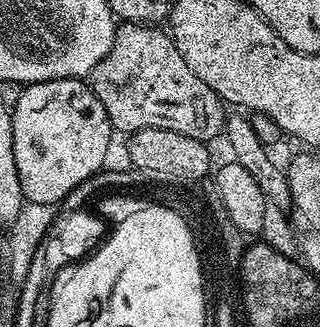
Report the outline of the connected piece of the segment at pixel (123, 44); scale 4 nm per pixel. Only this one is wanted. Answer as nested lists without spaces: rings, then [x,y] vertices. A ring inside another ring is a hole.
[[[121,23],[110,54],[90,74],[90,87],[117,133],[161,128],[207,142],[225,131],[226,105],[186,66],[186,58],[182,58],[171,35],[162,29],[150,24]]]

